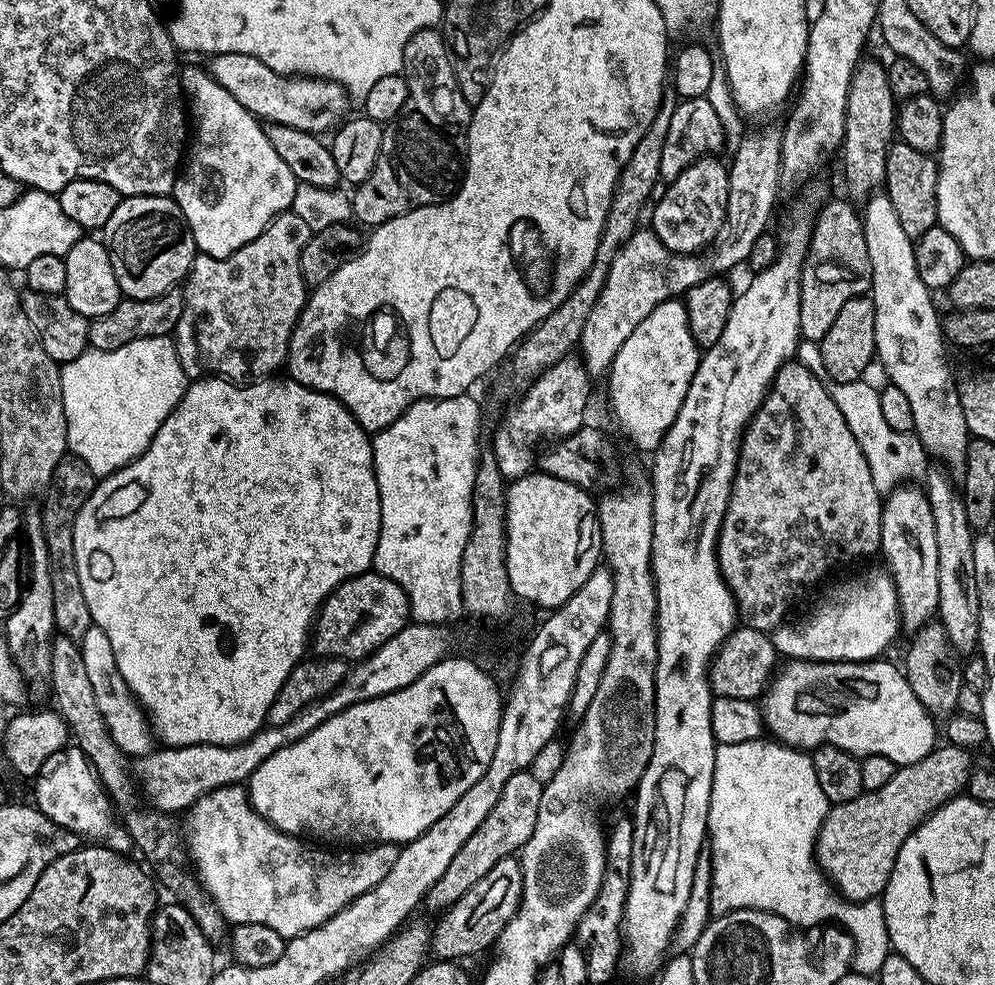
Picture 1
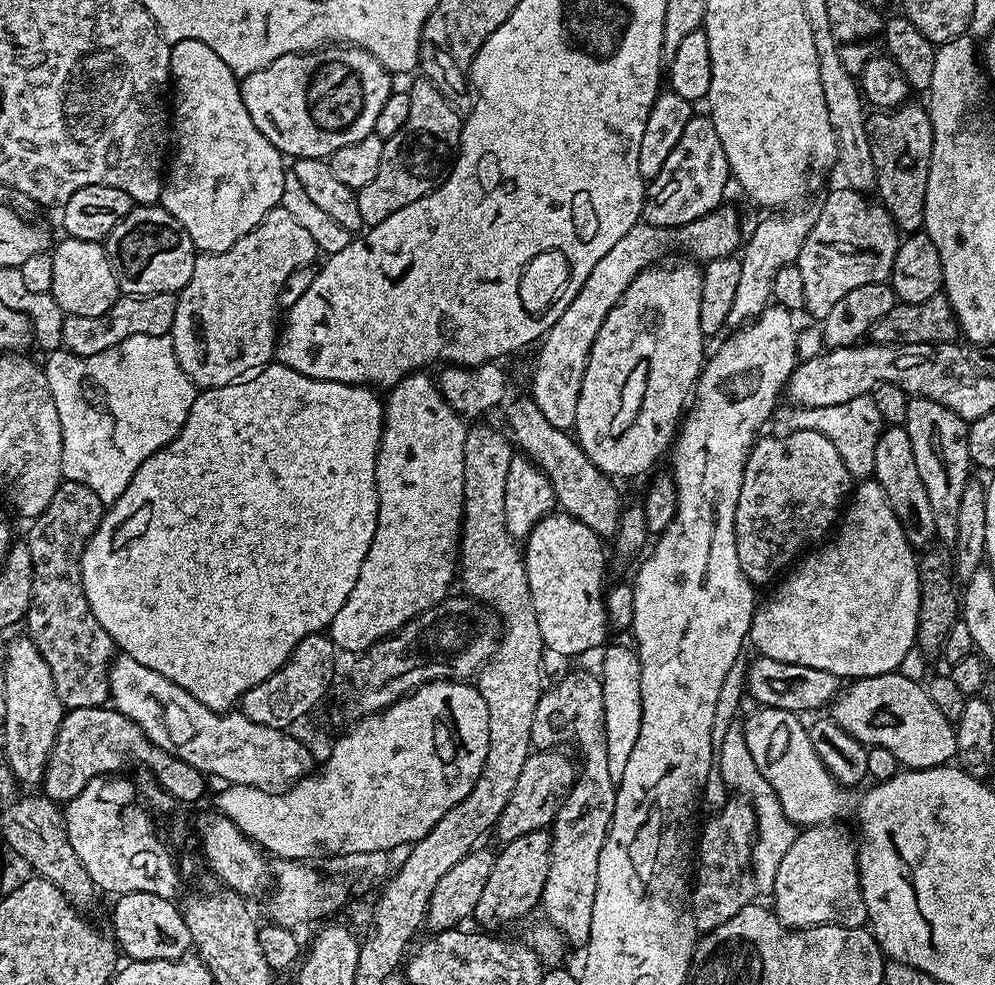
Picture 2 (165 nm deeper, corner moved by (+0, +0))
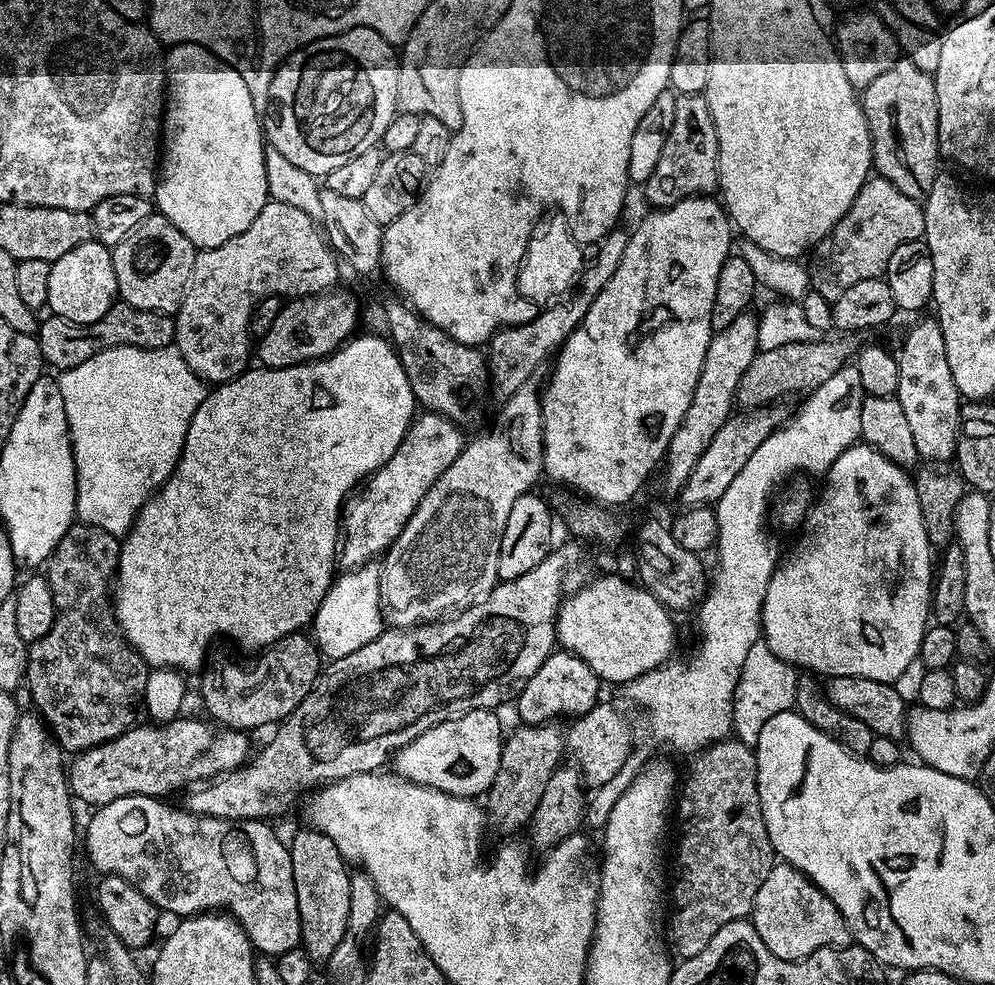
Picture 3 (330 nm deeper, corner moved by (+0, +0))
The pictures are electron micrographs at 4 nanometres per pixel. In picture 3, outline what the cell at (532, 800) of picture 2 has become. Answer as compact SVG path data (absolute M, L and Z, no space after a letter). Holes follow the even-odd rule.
M598 702L588 712L575 717L572 725L566 728L566 748L578 765L583 783L589 789L595 789L604 782L609 782L624 763L633 755L632 753L632 728L628 720L612 704Z

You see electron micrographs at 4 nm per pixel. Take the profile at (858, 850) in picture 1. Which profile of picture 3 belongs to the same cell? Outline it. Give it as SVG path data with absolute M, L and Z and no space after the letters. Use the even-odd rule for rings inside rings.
M783 862L773 863L768 877L758 886L758 894L754 894L754 906L750 917L754 930L758 930L758 938L766 942L766 950L783 960L804 960L814 950L823 948L846 948L853 943L852 931L834 902L812 881L806 879L797 868Z

